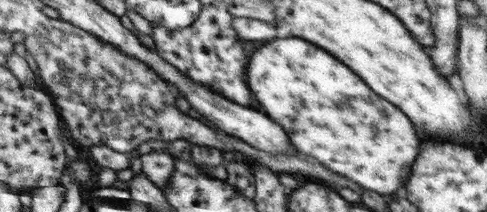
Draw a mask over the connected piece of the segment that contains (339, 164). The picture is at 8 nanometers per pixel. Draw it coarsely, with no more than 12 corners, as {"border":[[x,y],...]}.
{"border":[[296,37],[252,93],[298,151],[382,195],[420,139],[350,67]]}

